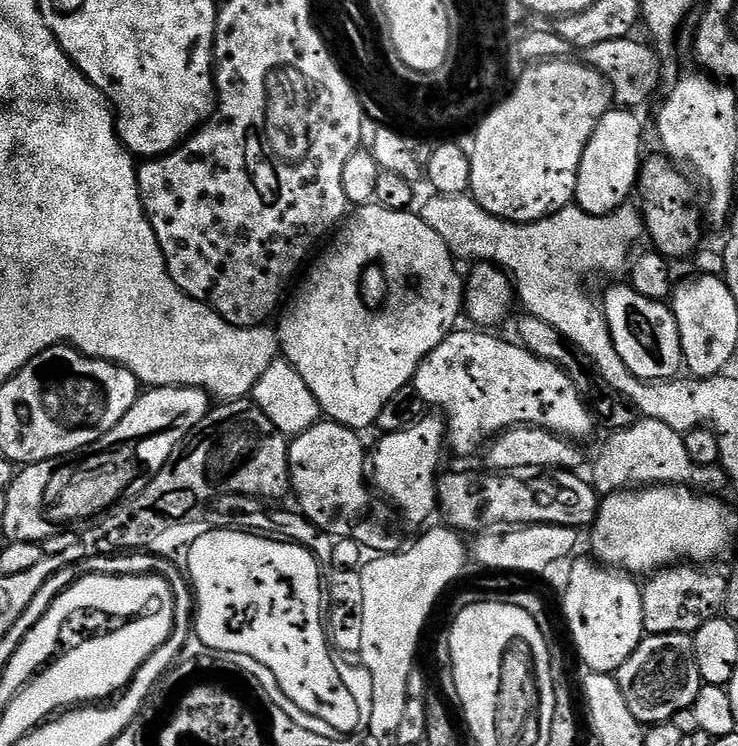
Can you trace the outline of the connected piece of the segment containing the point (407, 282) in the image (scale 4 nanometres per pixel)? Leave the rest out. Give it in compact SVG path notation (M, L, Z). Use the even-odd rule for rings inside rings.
M375 202L357 207L335 233L336 241L325 250L324 257L312 269L310 269L311 267L307 269L308 277L301 282L300 289L297 290L296 297L292 300L292 305L288 309L286 309L287 307L283 309L284 317L280 320L280 328L278 327L279 351L282 353L283 359L290 361L294 370L298 370L298 374L302 374L302 382L306 382L306 386L310 386L310 394L314 394L321 413L331 423L341 424L353 430L368 427L371 429L376 423L378 414L382 414L382 406L386 406L386 402L390 402L390 398L394 398L394 394L398 394L398 390L409 387L415 381L418 366L424 361L426 354L430 354L430 350L434 350L434 346L438 346L448 337L448 333L457 327L456 319L462 316L464 280L462 272L460 276L459 270L456 269L457 261L446 246L446 242L442 242L442 238L438 238L438 234L434 230L430 230L430 226L426 226L423 215L416 213L415 216L414 213L415 211L412 210L406 212L386 210Z

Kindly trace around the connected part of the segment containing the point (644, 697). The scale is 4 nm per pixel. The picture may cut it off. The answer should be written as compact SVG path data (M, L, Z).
M687 632L645 635L638 650L634 650L634 654L622 662L614 675L622 690L622 698L626 698L626 706L630 706L634 718L645 726L667 724L679 712L691 708L702 687L694 642Z

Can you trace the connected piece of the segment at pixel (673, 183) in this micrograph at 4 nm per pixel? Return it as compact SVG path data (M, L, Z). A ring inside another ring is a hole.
M664 154L652 156L643 161L640 165L640 175L638 177L638 196L640 201L638 207L644 218L647 239L652 239L651 247L659 255L665 258L688 258L701 247L700 241L700 220L702 224L702 208L698 203L698 192L694 187L693 181L687 175L683 176L681 169L673 161L669 160Z

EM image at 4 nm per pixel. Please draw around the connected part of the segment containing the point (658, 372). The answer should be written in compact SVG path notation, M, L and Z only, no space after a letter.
M621 282L605 290L602 311L614 350L618 350L618 358L626 362L634 376L640 380L671 380L681 375L684 364L682 342L679 340L678 322L667 303L642 298L642 294Z

